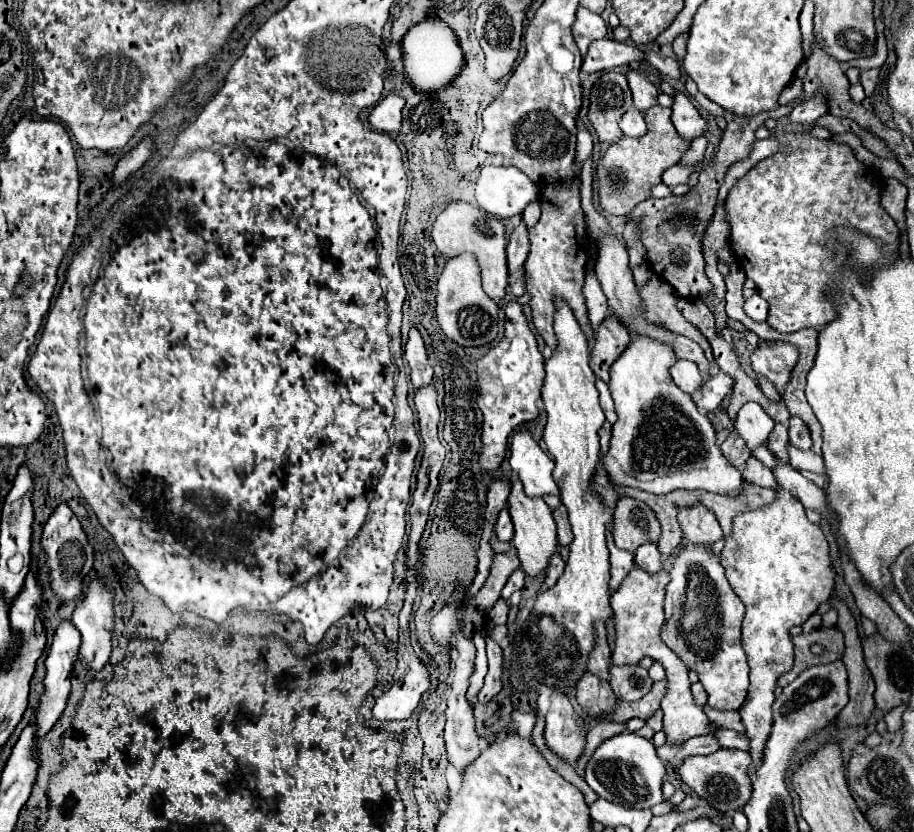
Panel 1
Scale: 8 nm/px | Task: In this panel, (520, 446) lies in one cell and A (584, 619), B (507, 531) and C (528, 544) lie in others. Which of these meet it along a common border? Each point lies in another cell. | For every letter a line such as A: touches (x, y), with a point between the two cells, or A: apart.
A: touches (553, 470)
B: apart
C: touches (523, 489)

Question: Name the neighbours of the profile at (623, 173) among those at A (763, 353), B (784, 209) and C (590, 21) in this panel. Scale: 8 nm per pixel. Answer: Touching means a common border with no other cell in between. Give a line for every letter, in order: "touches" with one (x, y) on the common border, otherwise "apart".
A: apart
B: apart
C: apart

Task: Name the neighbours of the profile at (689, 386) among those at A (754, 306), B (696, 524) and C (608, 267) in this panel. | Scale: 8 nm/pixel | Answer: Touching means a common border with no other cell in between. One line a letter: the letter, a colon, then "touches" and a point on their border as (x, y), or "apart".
A: apart
B: apart
C: touches (692, 362)

